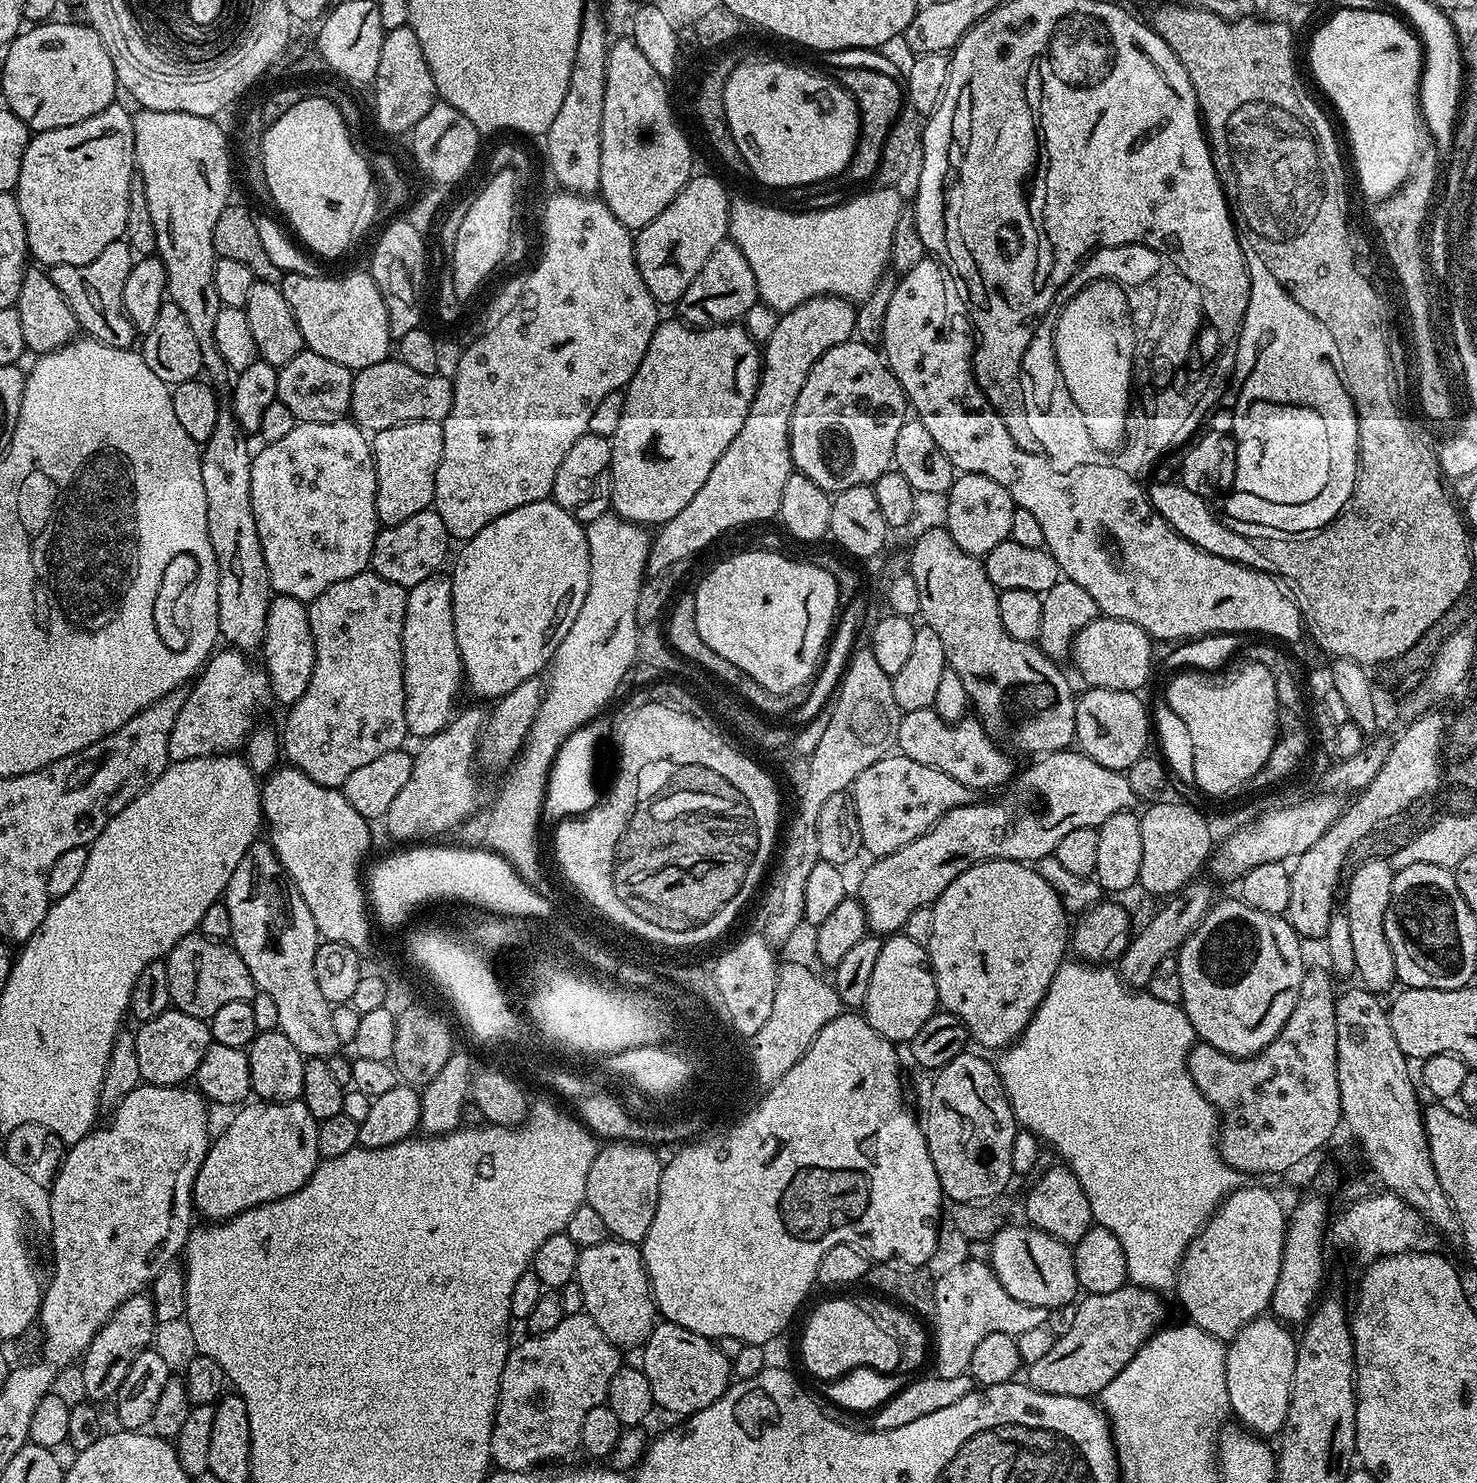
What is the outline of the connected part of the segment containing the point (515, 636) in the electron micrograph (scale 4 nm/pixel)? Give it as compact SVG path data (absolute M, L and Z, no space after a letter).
M549 498L530 502L526 506L518 506L518 510L510 510L502 514L502 518L494 518L478 534L463 541L460 557L450 571L452 582L452 609L454 610L454 630L458 638L458 650L464 663L464 675L467 687L472 687L476 696L505 696L514 686L522 686L531 676L540 676L552 663L552 656L558 650L562 638L566 638L566 630L574 626L574 618L578 618L578 610L582 610L582 602L586 598L586 590L590 582L590 558L588 557L588 534L585 525L576 521L575 515L569 509L558 506L556 501Z

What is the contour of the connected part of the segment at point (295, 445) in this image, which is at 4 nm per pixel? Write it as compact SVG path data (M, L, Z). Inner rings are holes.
M351 419L325 424L302 424L297 422L290 434L283 438L267 441L261 452L257 451L252 458L250 470L250 506L254 510L254 522L258 526L258 538L262 546L262 554L266 558L266 570L272 583L273 593L298 598L310 602L322 594L334 582L342 582L342 578L354 578L354 574L365 571L372 563L372 547L376 541L378 521L376 518L376 460L372 456L372 446L365 429Z

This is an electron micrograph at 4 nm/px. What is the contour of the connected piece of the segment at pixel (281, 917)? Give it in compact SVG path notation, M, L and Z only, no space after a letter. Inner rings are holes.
M251 844L246 854L242 854L242 862L238 862L230 878L222 903L230 910L232 947L242 958L242 962L246 962L257 989L274 998L278 1009L278 1031L286 1034L286 1038L290 1038L290 1043L306 1058L337 1055L341 1042L338 1034L334 1034L333 1005L328 1004L326 998L322 998L322 990L318 990L318 982L314 982L314 954L317 946L322 943L322 937L314 926L314 917L311 916L310 909L306 902L302 902L302 894L298 894L292 881L284 875L284 868L274 854L271 844Z

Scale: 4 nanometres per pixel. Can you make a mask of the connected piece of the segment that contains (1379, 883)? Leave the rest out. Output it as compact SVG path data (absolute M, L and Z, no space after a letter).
M1387 859L1368 860L1357 866L1356 873L1348 884L1346 911L1350 922L1350 939L1354 945L1355 975L1360 976L1359 983L1363 987L1377 994L1391 993L1392 984L1397 983L1394 954L1384 933L1384 915L1390 906L1393 875L1394 869Z

